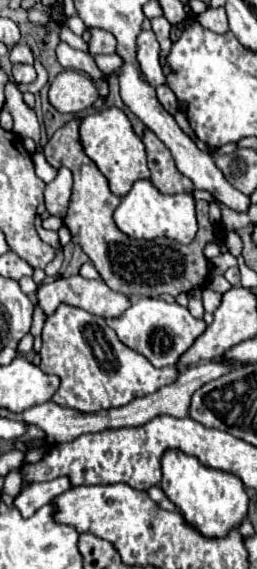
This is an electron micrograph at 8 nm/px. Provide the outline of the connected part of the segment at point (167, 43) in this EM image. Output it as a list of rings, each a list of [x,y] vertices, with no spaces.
[[[157,17],[157,19],[151,19],[151,25],[153,25],[153,33],[157,35],[157,39],[159,39],[159,43],[161,43],[161,49],[163,49],[163,53],[161,53],[163,71],[169,73],[169,67],[167,67],[167,63],[165,63],[165,53],[167,53],[169,47],[171,47],[171,37],[169,37],[171,23],[169,23],[165,17]]]

